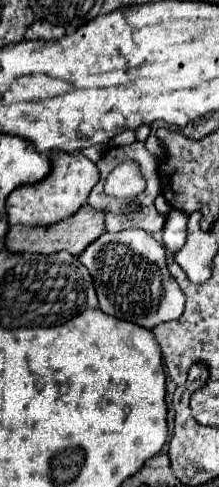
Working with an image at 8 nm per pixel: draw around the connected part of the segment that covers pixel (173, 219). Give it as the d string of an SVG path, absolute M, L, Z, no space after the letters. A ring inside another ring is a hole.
M170 208L170 212L166 214L166 222L162 228L164 234L164 246L172 252L180 250L186 242L186 222L188 222L188 214L182 214L180 210Z

